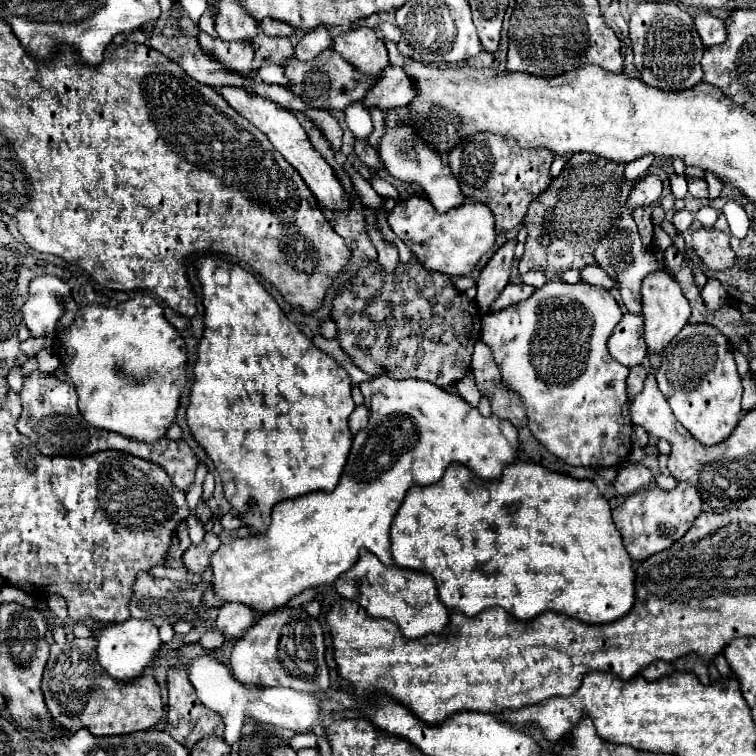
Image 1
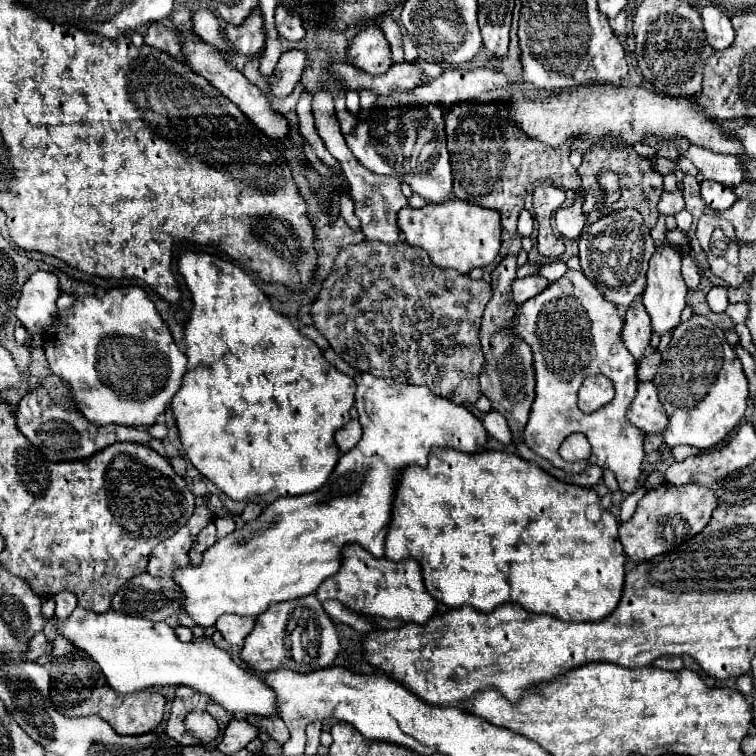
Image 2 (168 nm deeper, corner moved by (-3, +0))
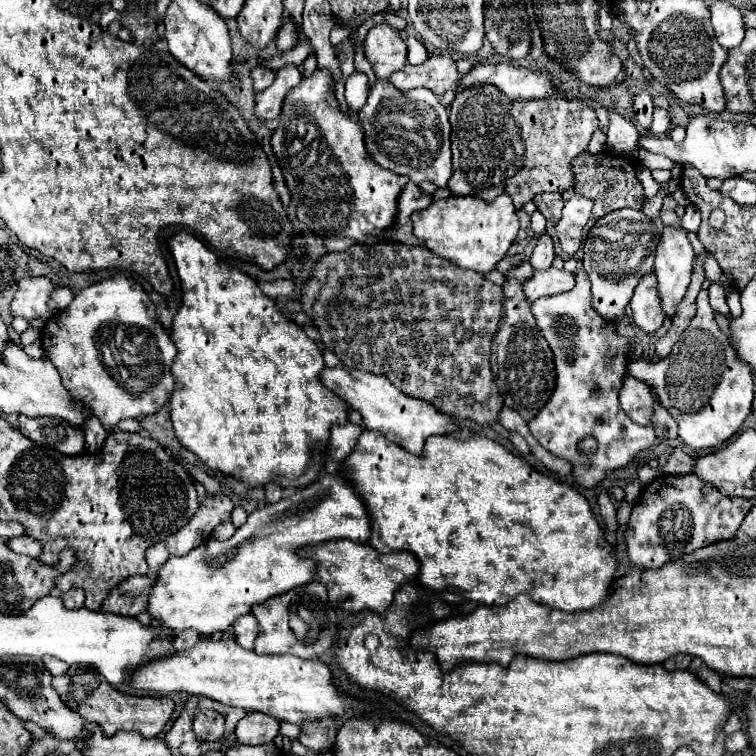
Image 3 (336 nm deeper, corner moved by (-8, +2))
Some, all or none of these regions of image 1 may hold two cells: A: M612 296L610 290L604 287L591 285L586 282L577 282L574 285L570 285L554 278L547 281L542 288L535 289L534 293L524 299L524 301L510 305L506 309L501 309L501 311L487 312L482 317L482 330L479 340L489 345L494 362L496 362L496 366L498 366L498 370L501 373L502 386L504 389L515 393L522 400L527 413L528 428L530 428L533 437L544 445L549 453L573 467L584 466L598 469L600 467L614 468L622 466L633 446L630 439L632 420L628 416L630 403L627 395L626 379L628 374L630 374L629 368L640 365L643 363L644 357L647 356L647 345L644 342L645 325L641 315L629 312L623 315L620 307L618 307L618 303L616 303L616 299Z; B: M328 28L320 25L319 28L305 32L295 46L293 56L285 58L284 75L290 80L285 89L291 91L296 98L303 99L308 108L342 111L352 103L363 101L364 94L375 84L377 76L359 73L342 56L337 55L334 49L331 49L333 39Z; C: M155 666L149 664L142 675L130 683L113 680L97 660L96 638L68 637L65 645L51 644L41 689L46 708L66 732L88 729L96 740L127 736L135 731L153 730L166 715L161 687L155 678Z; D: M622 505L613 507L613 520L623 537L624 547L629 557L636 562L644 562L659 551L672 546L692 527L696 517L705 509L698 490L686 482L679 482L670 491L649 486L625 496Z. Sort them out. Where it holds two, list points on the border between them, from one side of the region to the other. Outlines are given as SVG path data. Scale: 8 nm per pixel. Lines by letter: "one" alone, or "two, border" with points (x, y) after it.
A: two, border (623, 315), (609, 334), (606, 347), (608, 353), (614, 359), (628, 368)
B: two, border (330, 48), (325, 48), (309, 60), (300, 60), (293, 56)
C: one
D: one

